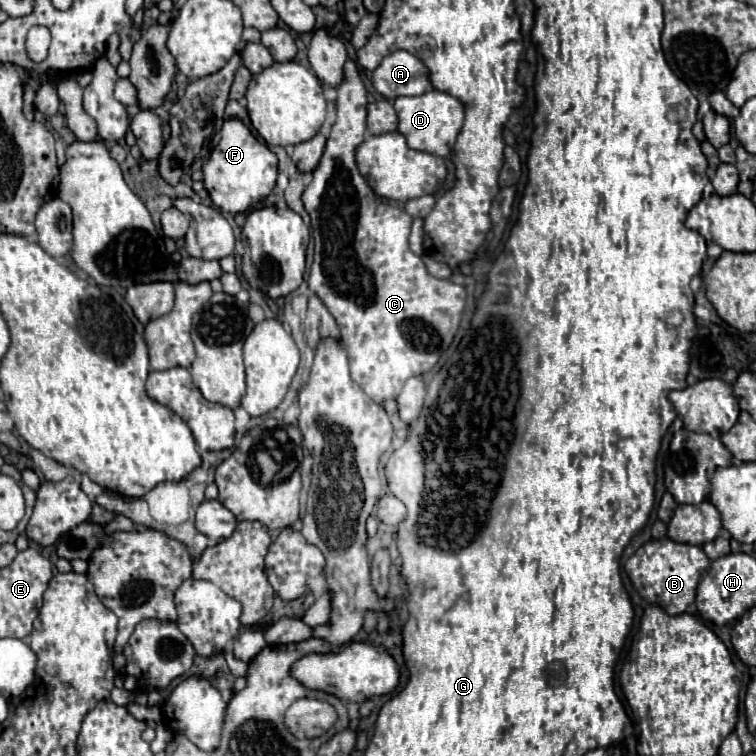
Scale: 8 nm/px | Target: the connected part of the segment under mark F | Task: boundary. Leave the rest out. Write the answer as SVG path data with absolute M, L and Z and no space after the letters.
M226 119L220 133L216 135L216 143L212 145L210 159L204 163L202 173L210 199L218 209L228 213L244 213L262 203L272 193L272 185L276 185L278 175L278 159L263 140L250 133L242 121Z

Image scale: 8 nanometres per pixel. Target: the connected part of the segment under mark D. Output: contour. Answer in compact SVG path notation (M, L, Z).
M430 89L418 97L398 97L394 101L394 109L400 119L398 131L406 137L408 147L416 151L428 151L430 155L440 155L440 157L450 155L456 135L464 121L464 105L456 97Z

